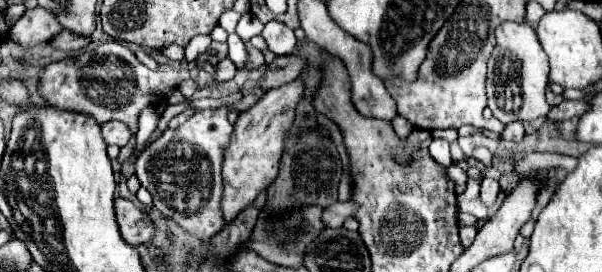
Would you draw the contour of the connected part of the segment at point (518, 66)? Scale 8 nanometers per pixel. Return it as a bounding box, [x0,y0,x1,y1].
[487,22,551,124]

